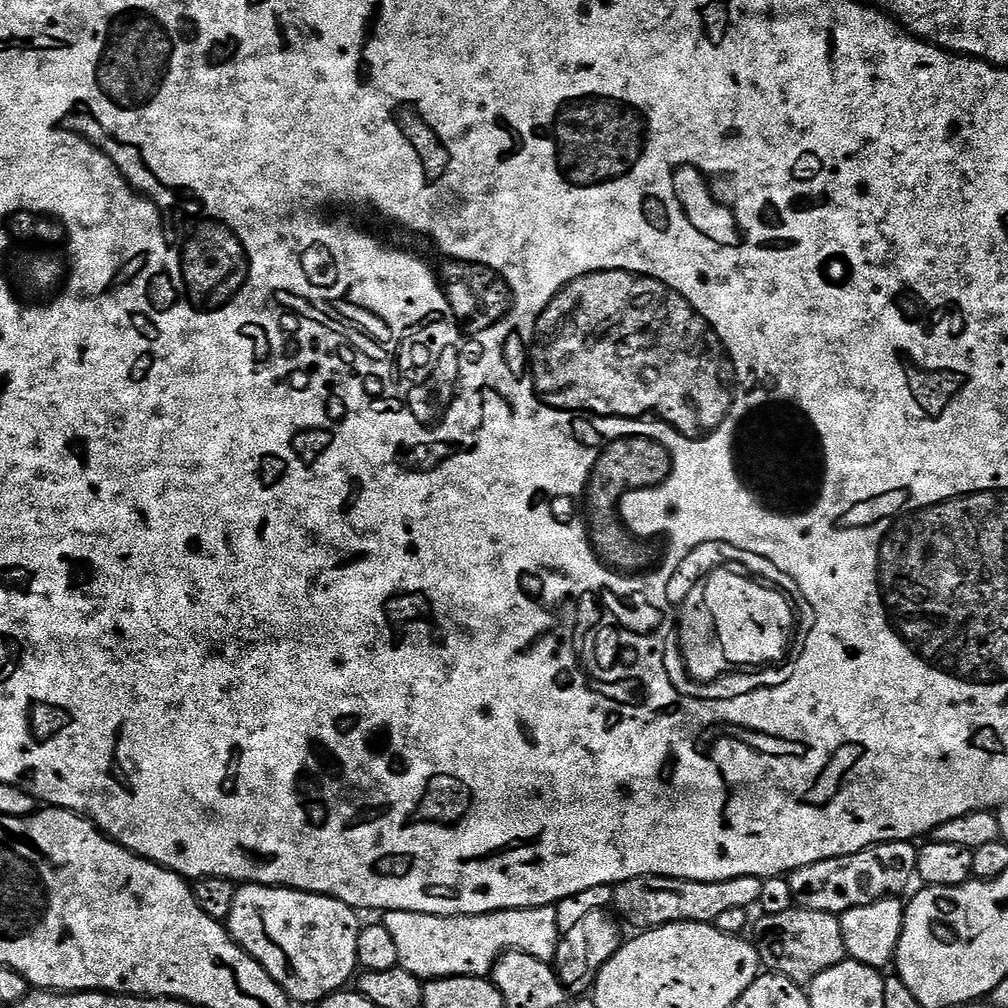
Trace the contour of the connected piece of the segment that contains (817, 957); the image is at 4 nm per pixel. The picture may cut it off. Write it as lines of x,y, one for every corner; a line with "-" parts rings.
793,906
786,910
786,914
761,915
760,921
755,921
754,943
758,954
760,955
761,965
769,972
776,972
779,976
790,978
796,984
807,986
811,984
818,974
828,972
830,966
838,966
848,956
848,951
842,938
842,926
840,925
840,916
835,912
819,912
818,910
806,910

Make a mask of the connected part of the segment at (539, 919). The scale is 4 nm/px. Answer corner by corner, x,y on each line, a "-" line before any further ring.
555,907
519,908
485,916
435,916
394,910
383,913
382,923
394,938
399,967
425,982
447,976
487,977
504,952
525,952
552,962
562,941

